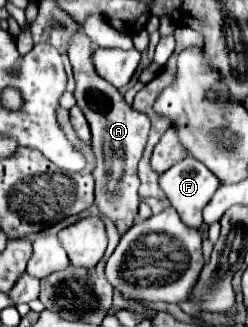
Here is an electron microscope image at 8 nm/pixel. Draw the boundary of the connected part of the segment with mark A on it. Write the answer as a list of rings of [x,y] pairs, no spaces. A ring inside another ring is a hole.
[[[75,32],[67,44],[67,56],[73,66],[75,74],[75,98],[77,106],[83,110],[91,134],[93,134],[93,152],[97,156],[97,166],[93,170],[95,176],[95,202],[99,206],[101,214],[107,214],[111,220],[115,220],[119,232],[127,232],[133,226],[137,206],[139,206],[139,176],[137,176],[137,164],[143,156],[147,136],[151,130],[151,120],[147,114],[135,112],[119,94],[115,86],[111,86],[107,80],[103,80],[95,66],[93,66],[93,52],[95,46],[83,32]]]

